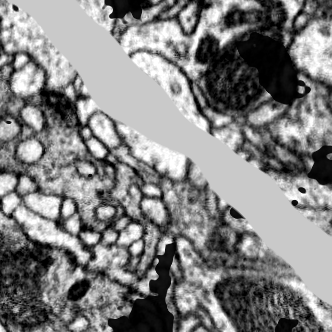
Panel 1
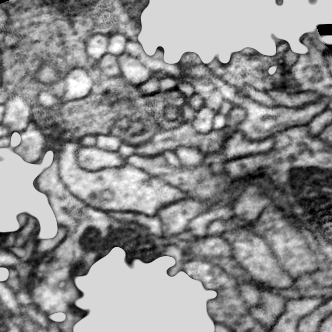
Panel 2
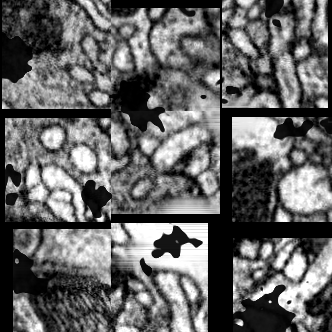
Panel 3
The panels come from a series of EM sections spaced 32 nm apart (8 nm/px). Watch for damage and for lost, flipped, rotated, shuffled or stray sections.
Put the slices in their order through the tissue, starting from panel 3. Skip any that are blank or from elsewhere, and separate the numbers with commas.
3, 2, 1

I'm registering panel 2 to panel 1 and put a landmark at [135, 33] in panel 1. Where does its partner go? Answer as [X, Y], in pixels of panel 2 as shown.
[41, 181]

